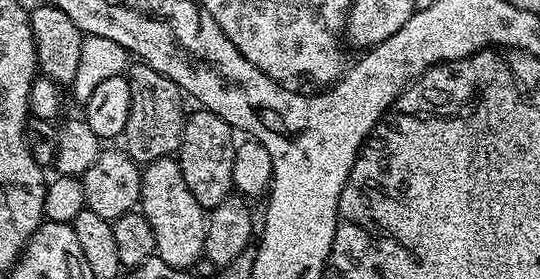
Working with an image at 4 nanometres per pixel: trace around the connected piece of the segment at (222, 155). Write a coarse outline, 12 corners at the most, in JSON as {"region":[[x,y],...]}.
{"region":[[212,110],[186,115],[177,161],[210,212],[232,197],[237,134]]}

